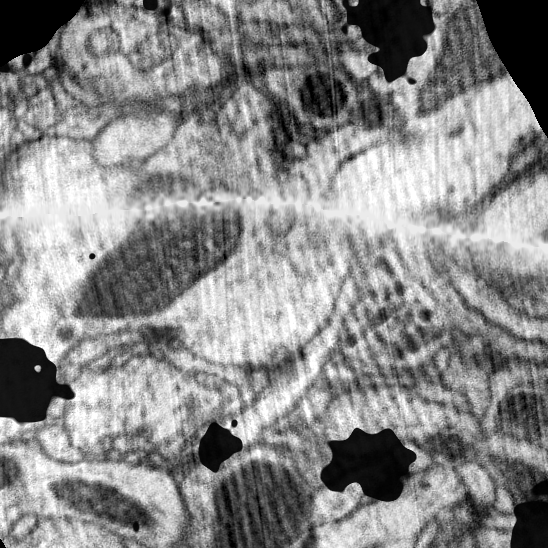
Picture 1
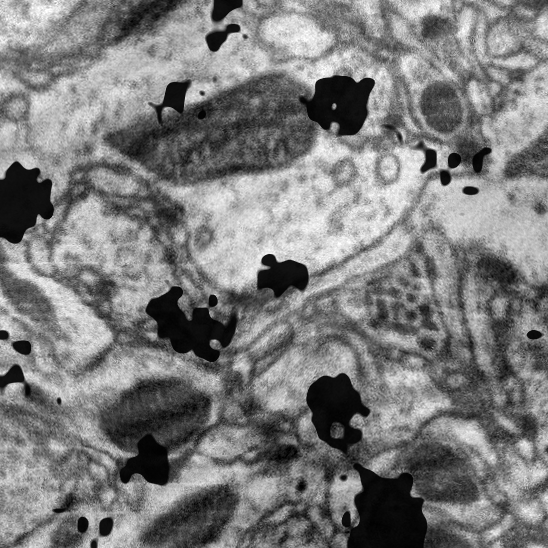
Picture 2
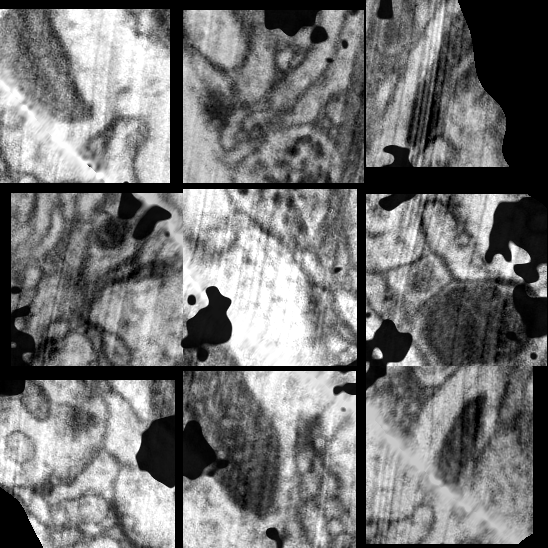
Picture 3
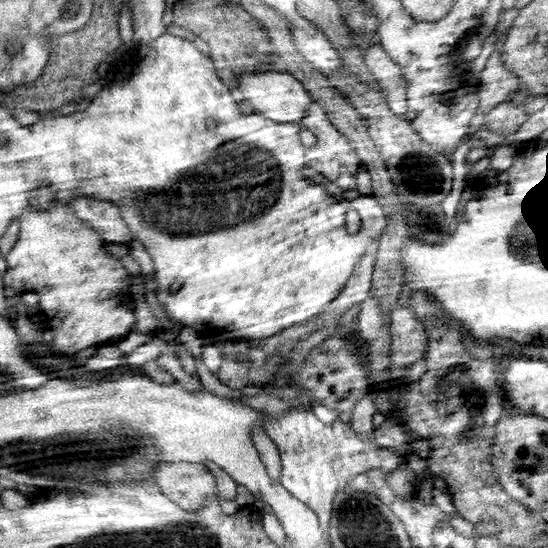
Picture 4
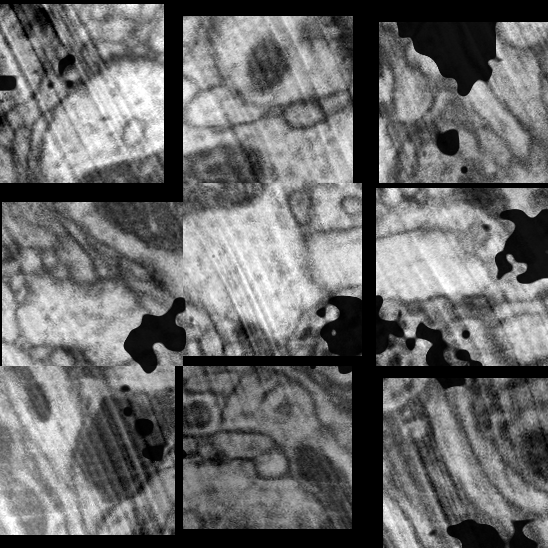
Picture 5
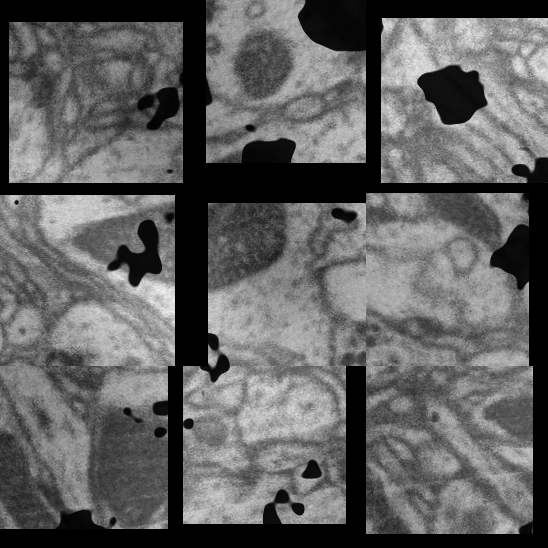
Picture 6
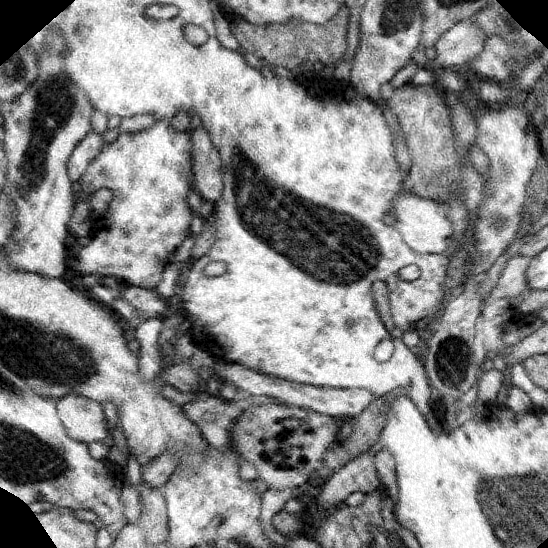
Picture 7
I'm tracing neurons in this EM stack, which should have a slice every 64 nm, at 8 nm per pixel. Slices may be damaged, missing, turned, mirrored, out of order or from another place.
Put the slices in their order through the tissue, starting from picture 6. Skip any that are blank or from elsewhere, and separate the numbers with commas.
6, 5, 3, 1, 2, 7, 4

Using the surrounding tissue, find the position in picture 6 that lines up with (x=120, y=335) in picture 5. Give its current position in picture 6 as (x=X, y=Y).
(x=106, y=343)

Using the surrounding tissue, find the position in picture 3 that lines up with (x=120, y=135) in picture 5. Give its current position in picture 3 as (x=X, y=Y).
(x=191, y=492)

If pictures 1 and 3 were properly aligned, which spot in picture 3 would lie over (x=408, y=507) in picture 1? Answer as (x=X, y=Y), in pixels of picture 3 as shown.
(x=484, y=200)

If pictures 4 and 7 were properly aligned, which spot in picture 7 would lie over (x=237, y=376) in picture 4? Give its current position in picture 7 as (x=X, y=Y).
(x=194, y=383)

